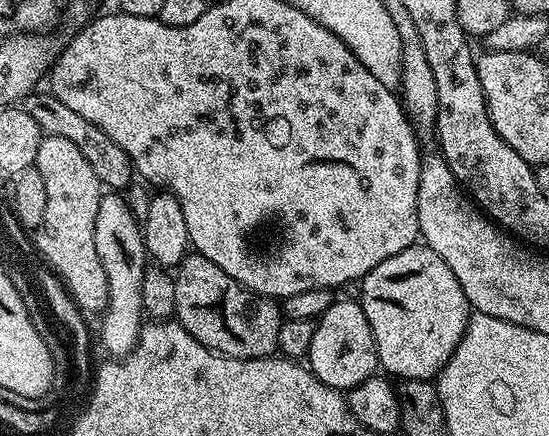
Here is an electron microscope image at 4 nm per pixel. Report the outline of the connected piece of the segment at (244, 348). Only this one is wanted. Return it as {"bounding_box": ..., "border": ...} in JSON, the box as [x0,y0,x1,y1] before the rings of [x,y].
{"bounding_box":[174,253,284,359],"border":[[[189,253],[174,272],[174,318],[201,345],[234,359],[266,359],[279,350],[279,330],[284,316],[276,300],[245,289],[225,269],[217,269],[209,257]]]}

